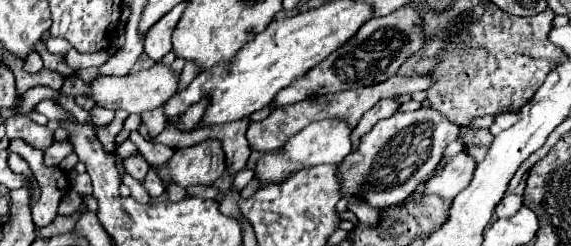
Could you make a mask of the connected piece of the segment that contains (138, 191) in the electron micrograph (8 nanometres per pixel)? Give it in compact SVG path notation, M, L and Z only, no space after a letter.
M123 174L123 184L131 188L131 198L135 198L139 204L149 204L151 196L149 192L143 188L143 184L139 184L137 180L131 180L127 174Z

